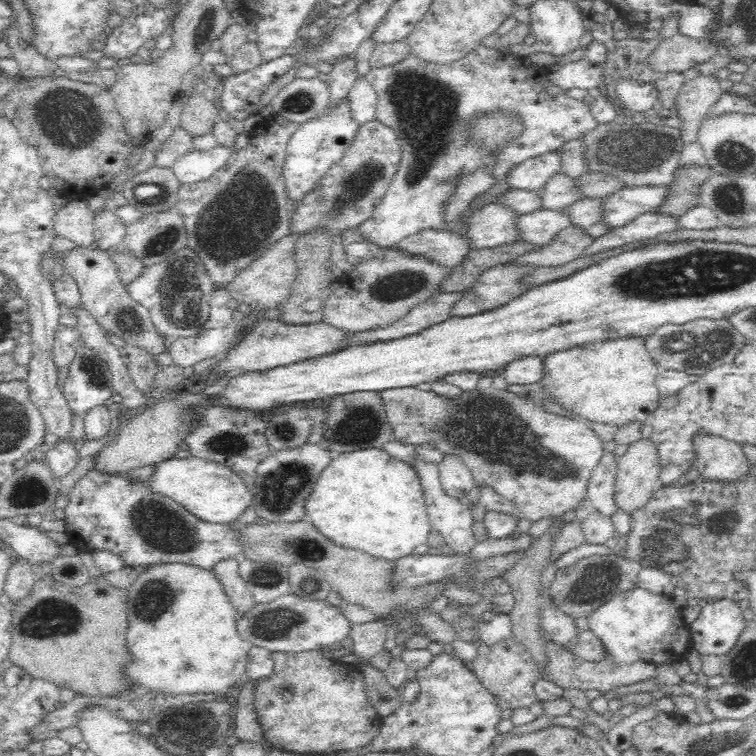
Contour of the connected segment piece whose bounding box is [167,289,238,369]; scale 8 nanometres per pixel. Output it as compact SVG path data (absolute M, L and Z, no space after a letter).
M216 289L211 294L211 297L207 305L209 318L202 324L201 329L190 336L175 338L175 340L169 344L167 352L169 352L172 357L171 366L182 369L190 368L190 366L193 366L196 362L200 362L200 360L222 357L238 339L233 328L235 323L232 318L233 308L230 304L231 296L228 290Z

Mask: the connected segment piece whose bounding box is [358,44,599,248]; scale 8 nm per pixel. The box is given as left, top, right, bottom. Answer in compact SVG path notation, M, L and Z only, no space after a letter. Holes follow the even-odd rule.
M478 44L472 52L464 53L458 60L447 63L428 61L409 50L393 65L371 67L366 77L377 92L374 116L397 134L401 146L401 162L372 218L360 224L358 231L362 237L380 248L387 248L406 236L428 228L442 230L448 226L445 219L452 198L456 196L460 184L470 176L481 172L494 182L503 179L517 164L555 152L563 142L580 139L585 132L592 130L599 122L592 114L590 105L568 96L566 89L556 86L548 78L548 72L548 65L538 66L528 57L514 56L508 50L500 52L484 44ZM500 112L519 121L521 127L519 133L496 141L494 147L488 145L484 137L476 137L474 132L482 120L492 120L494 114Z

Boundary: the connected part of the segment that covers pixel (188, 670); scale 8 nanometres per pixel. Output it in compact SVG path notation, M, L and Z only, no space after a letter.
M154 563L137 573L127 592L130 620L128 646L148 668L131 669L138 683L146 684L148 688L164 688L168 692L214 692L224 696L232 691L232 686L244 680L251 644L247 644L240 635L236 609L220 577L212 569L184 563Z

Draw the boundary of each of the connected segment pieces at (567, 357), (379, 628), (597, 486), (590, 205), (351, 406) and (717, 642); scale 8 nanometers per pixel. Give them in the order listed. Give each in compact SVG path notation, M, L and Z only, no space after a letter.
M623 336L595 340L579 347L559 350L546 356L547 376L542 380L565 408L590 420L622 426L637 422L647 424L662 397L656 385L661 374L659 364L652 358L646 337Z
M384 620L353 624L349 647L353 650L357 661L362 659L370 662L372 656L384 651L384 642L388 638L386 629L387 622Z
M604 452L592 471L588 486L587 498L591 502L591 509L598 512L600 517L610 520L619 509L615 495L616 475L616 458L612 453Z
M580 198L572 204L564 206L559 212L566 216L570 226L574 226L574 228L594 239L610 230L599 222L598 205L599 199Z
M358 391L346 395L331 396L326 399L324 409L326 422L322 430L323 446L330 457L354 452L368 447L382 448L386 442L395 440L392 429L385 420L379 395L376 392Z
M709 600L696 620L688 625L690 644L702 655L725 655L736 644L746 621L732 600Z

